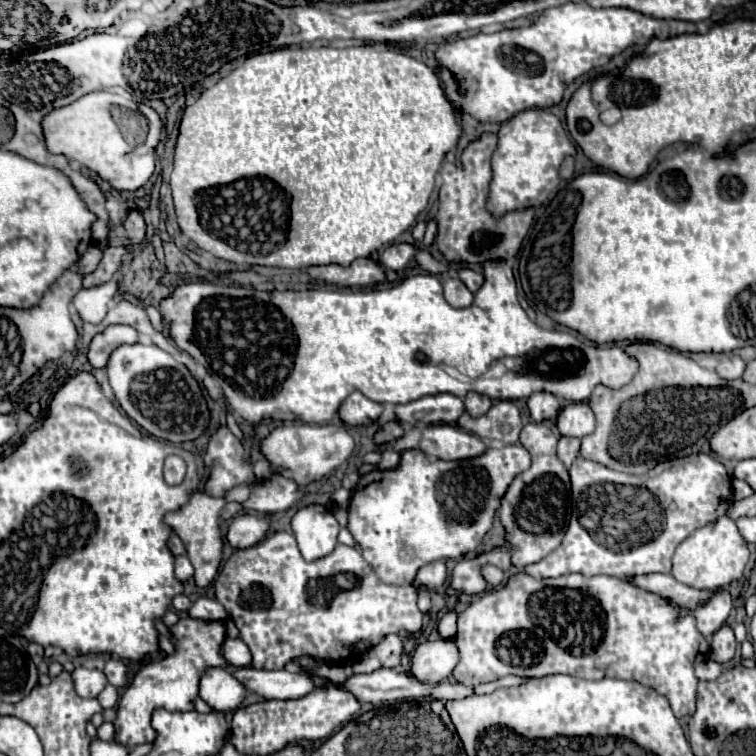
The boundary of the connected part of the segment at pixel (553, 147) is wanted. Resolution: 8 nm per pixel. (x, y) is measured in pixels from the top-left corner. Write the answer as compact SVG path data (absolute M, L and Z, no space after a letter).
M526 109L504 121L498 131L498 147L492 153L492 181L486 209L500 219L510 211L540 207L560 185L562 161L574 155L576 147L562 121L546 109Z

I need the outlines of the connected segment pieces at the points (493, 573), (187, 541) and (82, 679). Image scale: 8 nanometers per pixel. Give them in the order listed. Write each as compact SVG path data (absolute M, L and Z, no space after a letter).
M484 565L484 567L482 567L482 577L484 577L486 583L492 585L492 587L498 587L498 585L504 583L504 573L502 573L498 567L494 567L494 565Z
M248 485L232 489L222 499L208 497L200 489L196 489L190 495L190 499L188 499L188 503L184 507L164 515L164 523L182 539L182 543L186 547L186 555L188 555L190 563L194 565L194 581L196 581L198 587L206 587L216 577L220 561L222 561L222 539L220 539L220 527L218 527L220 509L224 507L226 501L246 501L248 497L250 497L250 487Z
M76 667L72 673L72 683L74 683L74 691L80 697L96 697L104 687L106 687L106 675L98 669L84 669L84 667Z

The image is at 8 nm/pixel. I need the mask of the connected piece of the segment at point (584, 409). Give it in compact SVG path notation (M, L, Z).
M570 403L558 413L556 427L560 435L580 439L594 431L594 413L586 403Z

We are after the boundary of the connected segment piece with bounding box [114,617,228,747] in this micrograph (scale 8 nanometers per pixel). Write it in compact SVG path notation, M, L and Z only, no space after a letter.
M180 617L176 625L170 627L174 637L174 653L158 663L148 663L136 671L132 683L126 687L118 701L118 715L114 721L116 737L114 741L126 747L154 741L154 729L150 729L150 717L156 707L166 707L170 711L192 711L192 701L198 697L200 673L208 667L226 667L222 657L224 623L220 621L196 621L192 617Z

